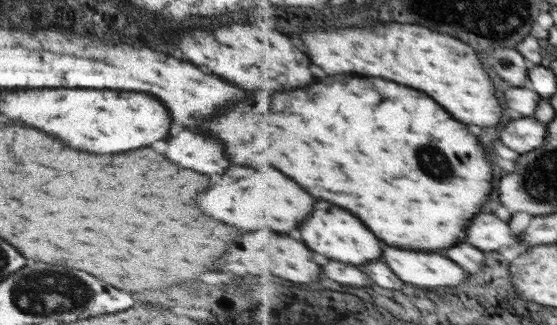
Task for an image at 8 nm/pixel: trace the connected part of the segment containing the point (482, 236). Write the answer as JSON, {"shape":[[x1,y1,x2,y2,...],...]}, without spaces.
{"shape":[[479,213,467,227,467,243,485,252,498,251,511,245,523,245,521,235,513,234,508,223,509,221,505,222,495,215]]}

